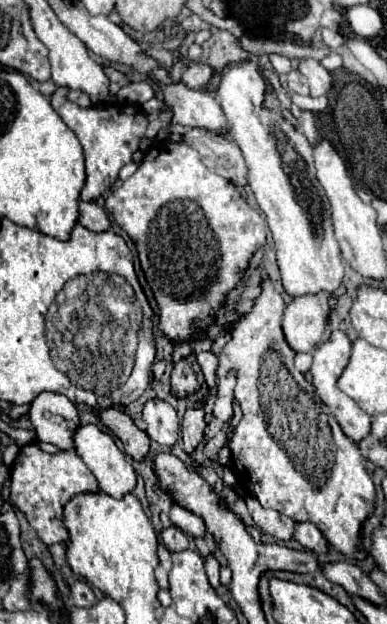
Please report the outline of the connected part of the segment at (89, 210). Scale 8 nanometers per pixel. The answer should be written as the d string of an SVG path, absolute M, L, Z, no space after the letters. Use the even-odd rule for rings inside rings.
M80 202L80 220L84 228L92 232L106 232L110 230L110 220L104 208L100 208L96 202Z

